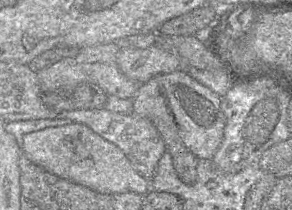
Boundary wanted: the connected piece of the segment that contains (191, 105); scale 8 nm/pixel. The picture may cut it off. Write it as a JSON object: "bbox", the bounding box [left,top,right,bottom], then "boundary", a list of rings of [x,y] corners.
{"bbox":[133,71,226,160],"boundary":[[[186,71],[158,74],[142,84],[133,97],[134,114],[152,121],[156,117],[156,110],[170,110],[185,147],[198,159],[212,160],[222,143],[226,125],[220,96]]]}

